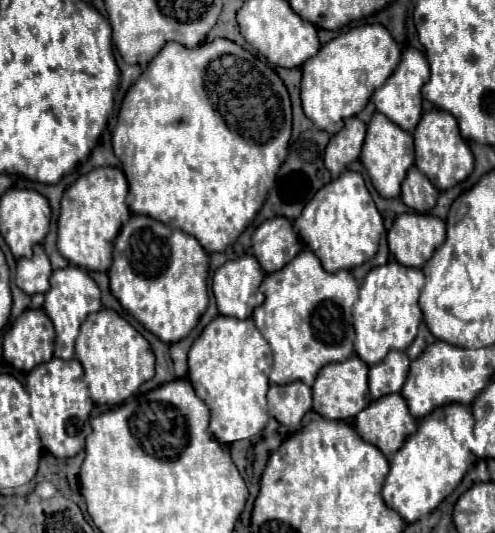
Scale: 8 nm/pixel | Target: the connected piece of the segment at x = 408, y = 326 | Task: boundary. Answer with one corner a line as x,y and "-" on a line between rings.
390,259
386,265
368,271
360,285
360,297
354,303
354,351
364,363
376,365
392,349
404,351
416,337
422,321
418,307
420,291
424,289
424,273
418,267
406,267

